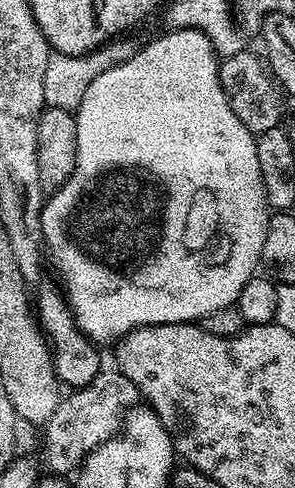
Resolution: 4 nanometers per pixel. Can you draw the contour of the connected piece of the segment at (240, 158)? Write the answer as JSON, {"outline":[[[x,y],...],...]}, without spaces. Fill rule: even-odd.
{"outline":[[[173,28],[170,34],[161,34],[154,42],[138,49],[127,61],[118,66],[107,68],[95,80],[91,88],[83,92],[83,100],[78,104],[77,119],[77,155],[75,168],[69,179],[57,187],[44,199],[42,208],[42,236],[47,247],[47,258],[57,265],[63,293],[69,309],[77,318],[79,328],[95,344],[101,342],[116,343],[139,326],[158,326],[176,322],[192,322],[207,317],[219,308],[234,305],[243,292],[243,284],[258,273],[257,265],[263,262],[263,244],[267,240],[267,224],[271,207],[265,198],[263,172],[259,172],[259,152],[257,139],[235,116],[227,92],[221,83],[221,62],[217,49],[201,30],[182,30]]]}

